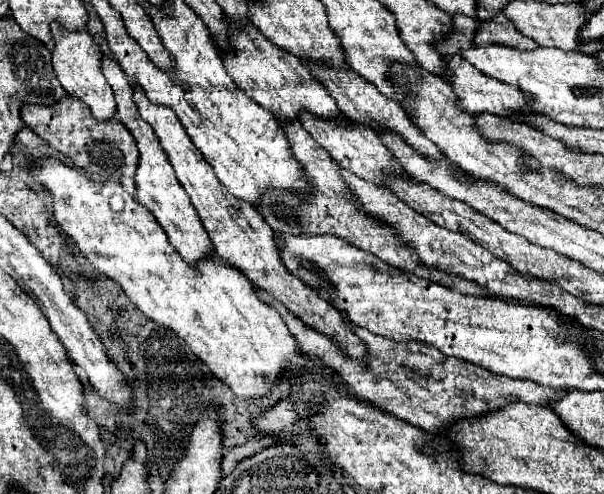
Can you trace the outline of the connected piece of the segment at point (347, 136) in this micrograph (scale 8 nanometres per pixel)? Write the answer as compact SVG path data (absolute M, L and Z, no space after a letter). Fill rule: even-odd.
M303 113L299 117L299 121L303 123L303 127L311 133L311 137L325 149L329 151L329 155L347 171L355 173L357 177L363 177L365 181L371 181L373 185L385 187L383 181L383 173L393 173L393 175L405 175L409 179L413 179L405 169L401 169L399 161L395 161L395 157L391 157L391 151L383 145L383 141L379 141L379 137L375 137L375 133L371 129L363 129L357 123L349 121L347 125L339 125L335 121L325 121L321 117L313 117L311 113Z

